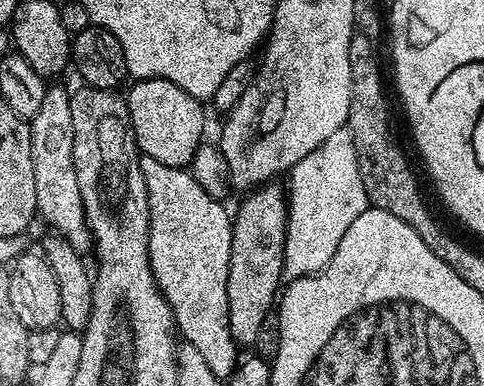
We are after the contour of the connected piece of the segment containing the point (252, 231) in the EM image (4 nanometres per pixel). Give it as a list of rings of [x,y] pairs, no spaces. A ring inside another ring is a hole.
[[[268,183],[259,186],[258,189],[252,189],[246,194],[247,197],[239,205],[239,210],[234,210],[233,220],[231,222],[231,262],[229,263],[229,283],[227,284],[227,302],[229,303],[229,331],[233,335],[235,344],[240,347],[254,346],[257,334],[261,332],[262,324],[267,317],[272,316],[273,310],[277,305],[277,294],[280,292],[281,284],[284,280],[283,275],[283,248],[285,247],[285,231],[287,230],[287,195],[284,186],[279,183]]]

